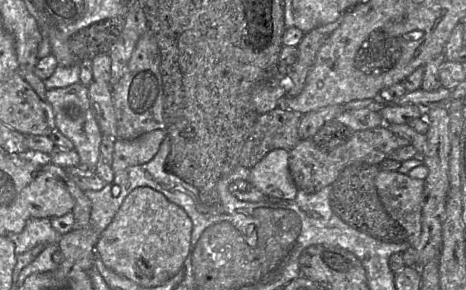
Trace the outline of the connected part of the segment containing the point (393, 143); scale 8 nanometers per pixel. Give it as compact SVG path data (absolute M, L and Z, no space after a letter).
M387 125L355 131L345 144L331 151L324 151L317 147L311 139L304 139L300 140L299 143L289 151L289 172L294 184L299 190L307 194L312 194L326 186L332 185L347 166L354 163L378 165L387 158L389 153L409 144L411 144L409 140L391 132Z

